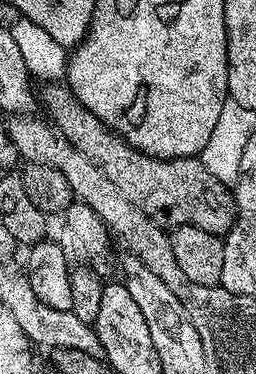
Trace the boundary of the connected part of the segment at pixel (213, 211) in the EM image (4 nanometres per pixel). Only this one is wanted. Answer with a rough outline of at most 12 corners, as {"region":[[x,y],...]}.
{"region":[[68,85],[40,87],[48,121],[162,228],[229,233],[233,191],[200,157],[127,144]]}

